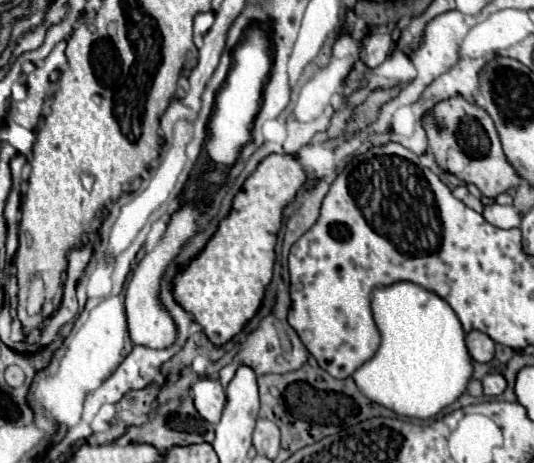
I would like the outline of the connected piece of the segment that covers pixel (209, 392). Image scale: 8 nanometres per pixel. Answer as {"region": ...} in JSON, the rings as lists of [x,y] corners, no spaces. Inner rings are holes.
{"region":[[[200,378],[192,386],[192,398],[200,416],[216,424],[218,416],[222,416],[222,408],[226,406],[226,392],[222,384],[212,378]]]}

